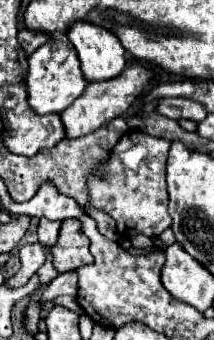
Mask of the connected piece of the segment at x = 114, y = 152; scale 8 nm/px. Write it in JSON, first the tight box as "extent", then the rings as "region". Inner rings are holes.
{"extent":[79,131,171,239],"region":[[[143,131],[125,133],[119,143],[111,149],[109,157],[87,177],[87,205],[79,207],[85,215],[93,209],[107,213],[115,219],[121,237],[131,239],[145,233],[157,239],[167,227],[171,227],[171,217],[167,213],[167,183],[165,183],[165,161],[169,153],[169,141],[155,139]]]}

